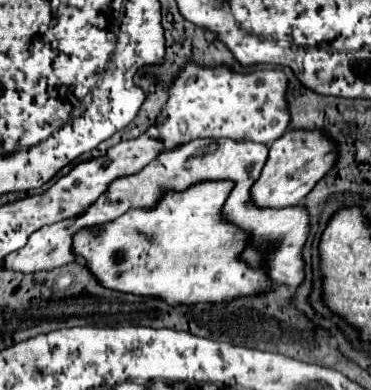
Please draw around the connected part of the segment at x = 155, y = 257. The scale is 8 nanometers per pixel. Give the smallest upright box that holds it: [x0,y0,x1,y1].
[75,181,271,303]

